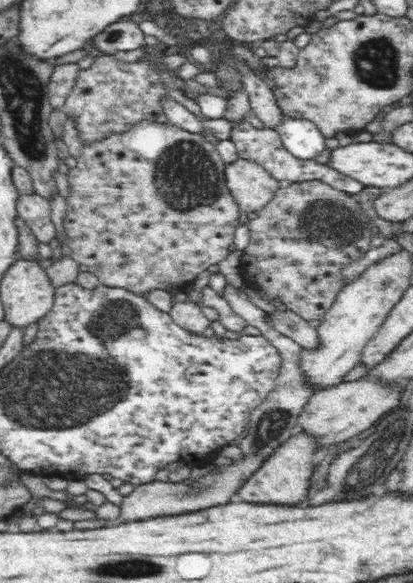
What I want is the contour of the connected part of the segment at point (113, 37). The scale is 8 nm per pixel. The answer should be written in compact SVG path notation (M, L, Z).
M122 20L92 40L94 52L113 54L117 51L134 51L145 45L144 39L146 35L137 23Z

